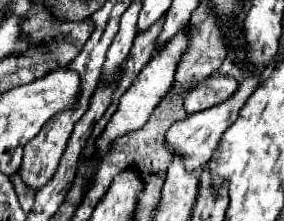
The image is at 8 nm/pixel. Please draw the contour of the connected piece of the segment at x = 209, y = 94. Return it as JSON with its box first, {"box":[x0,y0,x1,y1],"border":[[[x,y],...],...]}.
{"box":[185,71,237,113],"border":[[[223,71],[213,73],[209,75],[209,79],[199,81],[185,93],[185,109],[187,113],[195,113],[201,109],[213,107],[215,103],[221,103],[223,99],[231,97],[235,93],[235,87],[237,87],[237,81],[231,75]]]}

